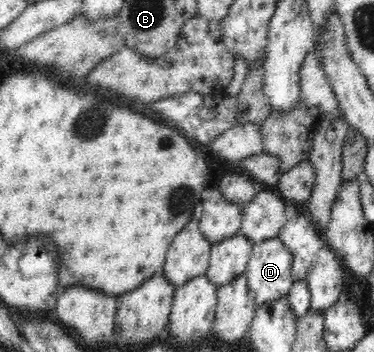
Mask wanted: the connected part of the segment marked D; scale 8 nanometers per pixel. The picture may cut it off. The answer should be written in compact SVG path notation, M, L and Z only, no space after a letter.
M277 236L266 242L255 244L250 253L249 264L247 265L246 277L250 297L255 304L261 305L271 300L277 300L281 296L288 296L288 291L294 283L292 276L292 255L285 247L285 244Z

